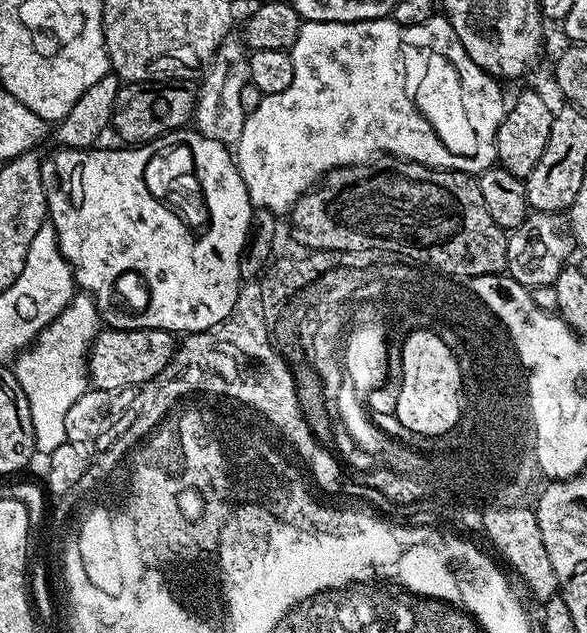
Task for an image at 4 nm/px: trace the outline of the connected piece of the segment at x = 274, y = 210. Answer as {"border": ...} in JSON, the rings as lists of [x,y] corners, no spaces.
{"border":[[[390,16],[373,18],[367,22],[303,22],[300,36],[296,36],[296,44],[289,52],[292,56],[292,84],[288,84],[284,92],[262,95],[258,107],[247,113],[244,132],[240,132],[240,140],[232,150],[240,168],[240,176],[244,176],[250,201],[258,210],[269,210],[275,216],[285,215],[293,210],[296,203],[308,191],[314,189],[328,172],[341,166],[359,166],[361,162],[369,162],[375,157],[376,152],[382,156],[407,158],[409,162],[434,166],[438,170],[459,170],[471,176],[482,174],[495,165],[498,157],[496,136],[502,117],[508,109],[508,102],[502,99],[502,90],[498,87],[501,86],[499,79],[484,73],[474,63],[472,56],[464,52],[464,44],[460,44],[452,24],[445,16],[435,16],[429,18],[424,24],[415,26],[396,24]]]}

